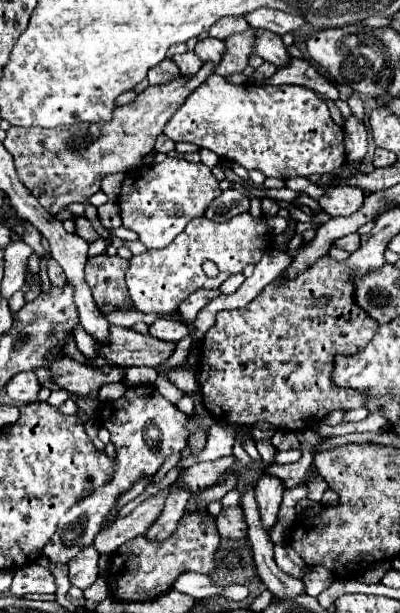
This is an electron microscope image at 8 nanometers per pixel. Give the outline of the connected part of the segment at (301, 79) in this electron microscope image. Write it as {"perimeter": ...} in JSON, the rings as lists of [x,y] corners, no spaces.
{"perimeter":[[[291,58],[289,64],[285,64],[285,68],[279,68],[268,80],[268,83],[276,86],[283,84],[301,85],[319,92],[327,100],[333,100],[333,102],[339,100],[337,88],[325,76],[321,76],[309,62],[299,60],[299,58]]]}

